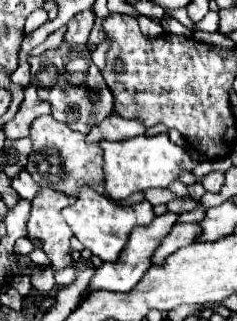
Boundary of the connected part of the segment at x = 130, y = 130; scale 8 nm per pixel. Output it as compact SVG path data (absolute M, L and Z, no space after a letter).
M109 115L103 123L95 125L87 139L91 143L99 143L103 139L107 141L125 141L125 139L131 139L135 135L143 135L145 133L145 125L141 119L121 119L119 115Z

